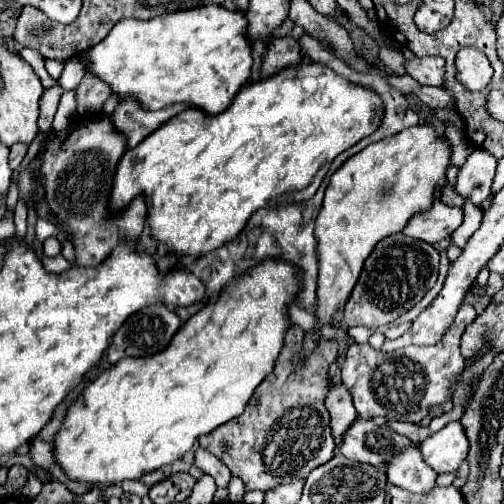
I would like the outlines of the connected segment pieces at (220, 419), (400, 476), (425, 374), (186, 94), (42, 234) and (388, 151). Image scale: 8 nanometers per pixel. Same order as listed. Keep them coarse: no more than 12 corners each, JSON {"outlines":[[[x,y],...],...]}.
{"outlines":[[[266,260],[54,434],[74,482],[180,460],[272,372],[300,270]],[[414,446],[394,454],[384,472],[390,484],[416,494],[436,480]],[[462,304],[434,346],[354,344],[342,384],[362,418],[418,424],[462,372]],[[242,12],[122,20],[80,56],[142,110],[220,114],[248,82]],[[38,218],[36,238],[43,243],[56,236],[58,229],[48,220]],[[420,124],[332,174],[314,228],[330,324],[382,238],[432,206],[450,144]]]}

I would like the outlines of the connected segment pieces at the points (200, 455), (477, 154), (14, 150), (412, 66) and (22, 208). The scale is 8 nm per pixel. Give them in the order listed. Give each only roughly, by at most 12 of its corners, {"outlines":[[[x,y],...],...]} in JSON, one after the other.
{"outlines":[[[198,448],[194,464],[228,486],[230,470],[214,454]],[[474,150],[454,190],[478,206],[492,192],[496,158]],[[28,144],[10,148],[10,168],[16,170],[28,152]],[[406,60],[406,74],[420,84],[442,86],[444,60]],[[18,200],[14,212],[16,237],[24,239],[27,207]]]}

